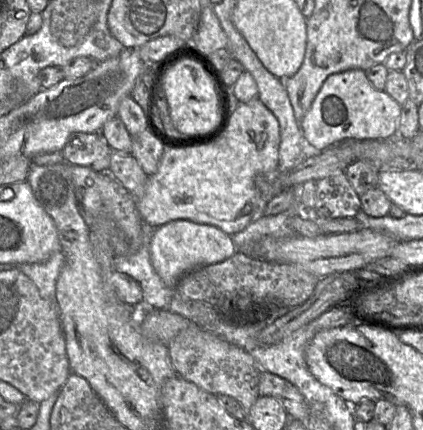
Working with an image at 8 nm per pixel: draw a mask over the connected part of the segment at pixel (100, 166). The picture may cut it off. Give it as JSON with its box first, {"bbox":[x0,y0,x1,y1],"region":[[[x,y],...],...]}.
{"bbox":[64,132,112,172],"region":[[[99,132],[72,133],[64,148],[64,161],[88,167],[97,172],[108,172],[112,148],[106,138]]]}

